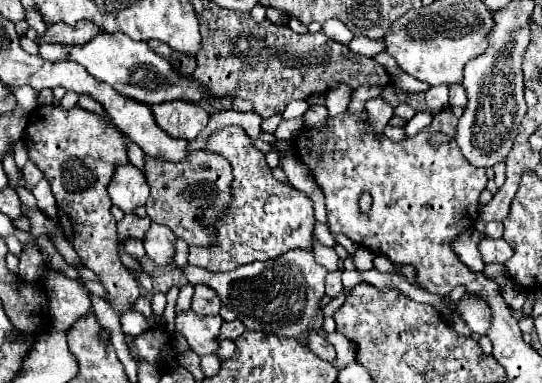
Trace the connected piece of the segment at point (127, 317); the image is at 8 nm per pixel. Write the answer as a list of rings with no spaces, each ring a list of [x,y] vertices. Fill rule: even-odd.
[[[130,310],[121,316],[121,326],[123,326],[125,334],[139,336],[149,328],[149,322],[141,312]]]

